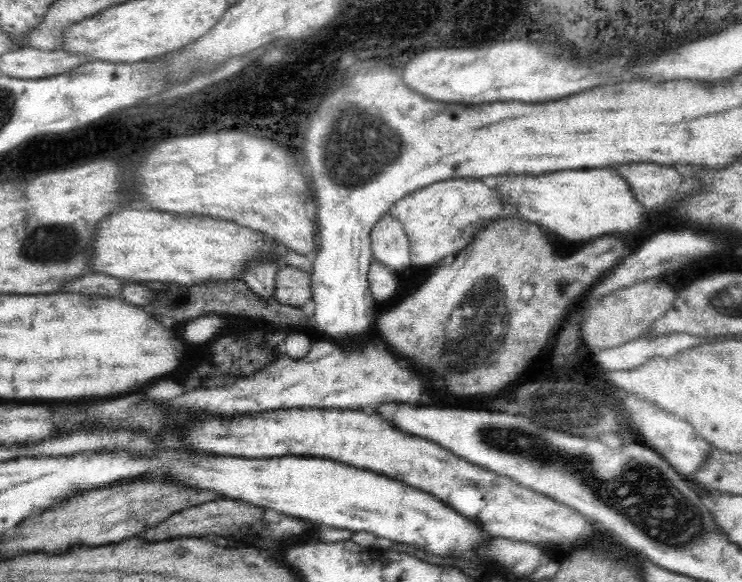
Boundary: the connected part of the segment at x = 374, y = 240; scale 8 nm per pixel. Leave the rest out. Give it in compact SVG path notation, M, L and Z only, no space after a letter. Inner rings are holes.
M390 213L374 223L369 234L373 258L394 270L411 265L411 246L402 223Z

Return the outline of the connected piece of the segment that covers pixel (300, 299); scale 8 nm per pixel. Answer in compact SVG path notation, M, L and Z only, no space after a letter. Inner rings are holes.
M292 266L278 269L276 289L275 300L286 306L304 308L307 302L313 300L310 275Z

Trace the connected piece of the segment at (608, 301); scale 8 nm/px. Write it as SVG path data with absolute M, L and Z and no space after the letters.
M656 278L608 294L588 312L583 321L583 342L592 350L601 351L636 340L674 307L677 296L670 285L656 282Z

